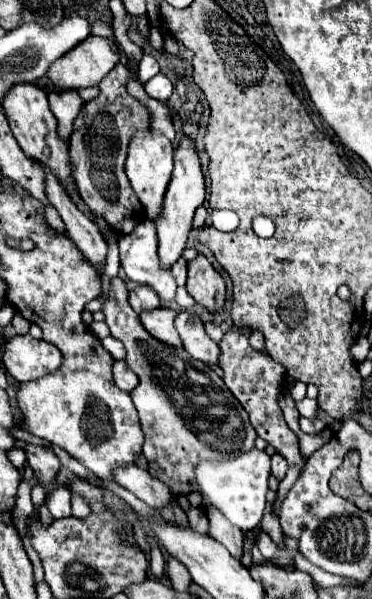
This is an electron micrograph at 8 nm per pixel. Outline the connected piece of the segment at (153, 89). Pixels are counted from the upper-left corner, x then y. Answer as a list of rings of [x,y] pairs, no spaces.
[[[158,73],[154,79],[150,79],[146,85],[144,85],[146,93],[152,97],[152,99],[158,99],[158,101],[168,101],[168,97],[172,95],[174,91],[174,85],[170,83],[170,79],[162,73]]]

